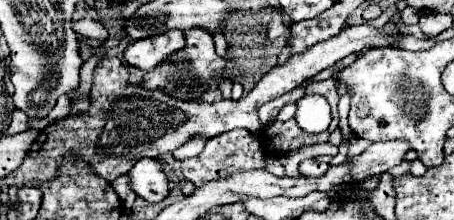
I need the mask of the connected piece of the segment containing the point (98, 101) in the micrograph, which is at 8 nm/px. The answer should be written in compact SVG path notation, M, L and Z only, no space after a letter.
M366 23L358 27L346 27L340 37L332 37L332 41L322 41L320 45L308 49L308 53L300 53L300 57L292 57L292 61L274 67L240 101L222 99L218 103L188 103L168 97L160 91L146 91L140 85L128 85L128 65L124 65L124 61L120 61L118 57L102 59L94 69L90 111L78 117L60 119L40 131L36 139L40 143L34 143L32 151L24 159L24 179L56 179L60 175L58 169L62 167L62 159L72 153L86 161L92 167L94 175L100 175L112 183L120 175L128 175L138 159L160 159L164 153L172 153L192 137L200 135L212 139L238 127L254 133L258 131L258 127L262 127L258 123L260 105L296 89L304 81L312 79L316 73L344 59L346 55L362 53L364 49L374 47L392 47L394 43L398 43L398 39L402 39L400 31L394 37L386 37L382 29L370 27Z

